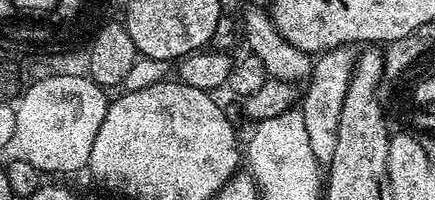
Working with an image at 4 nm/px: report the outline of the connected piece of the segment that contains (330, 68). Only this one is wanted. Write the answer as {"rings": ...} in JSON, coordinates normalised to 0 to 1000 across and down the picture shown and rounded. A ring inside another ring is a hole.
{"rings":[[[800,240],[752,250],[724,295],[715,375],[703,410],[708,455],[701,470],[697,455],[694,505],[685,530],[694,600],[703,620],[722,800],[745,840],[761,830],[768,800],[768,740],[777,720],[777,600],[786,600],[786,520],[795,500],[795,460],[805,440],[814,345],[814,270],[805,255]]]}

